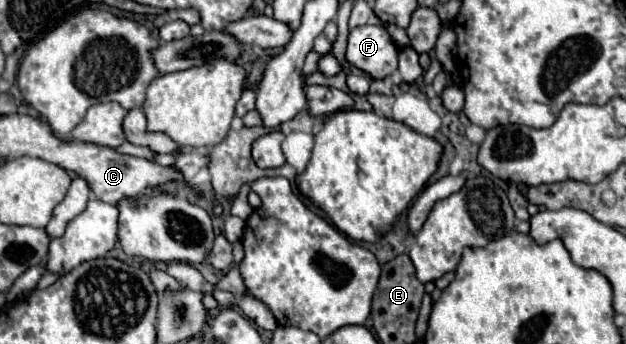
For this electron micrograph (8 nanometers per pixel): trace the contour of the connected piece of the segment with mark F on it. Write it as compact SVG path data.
M362 25L348 35L346 59L372 79L384 79L398 69L398 47L382 25Z

